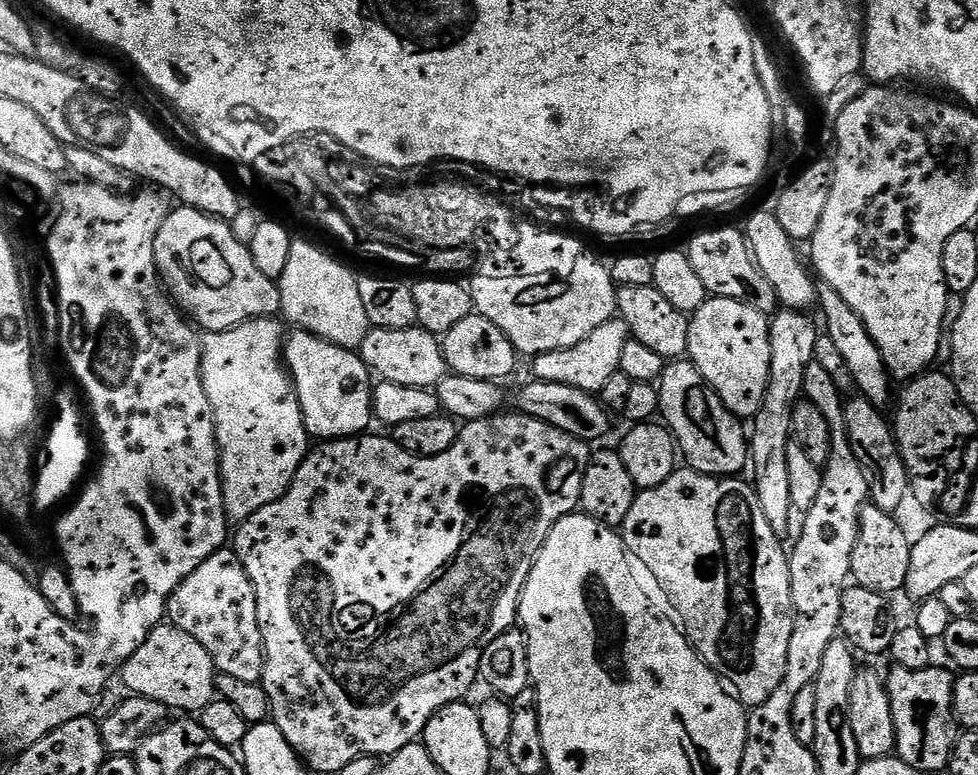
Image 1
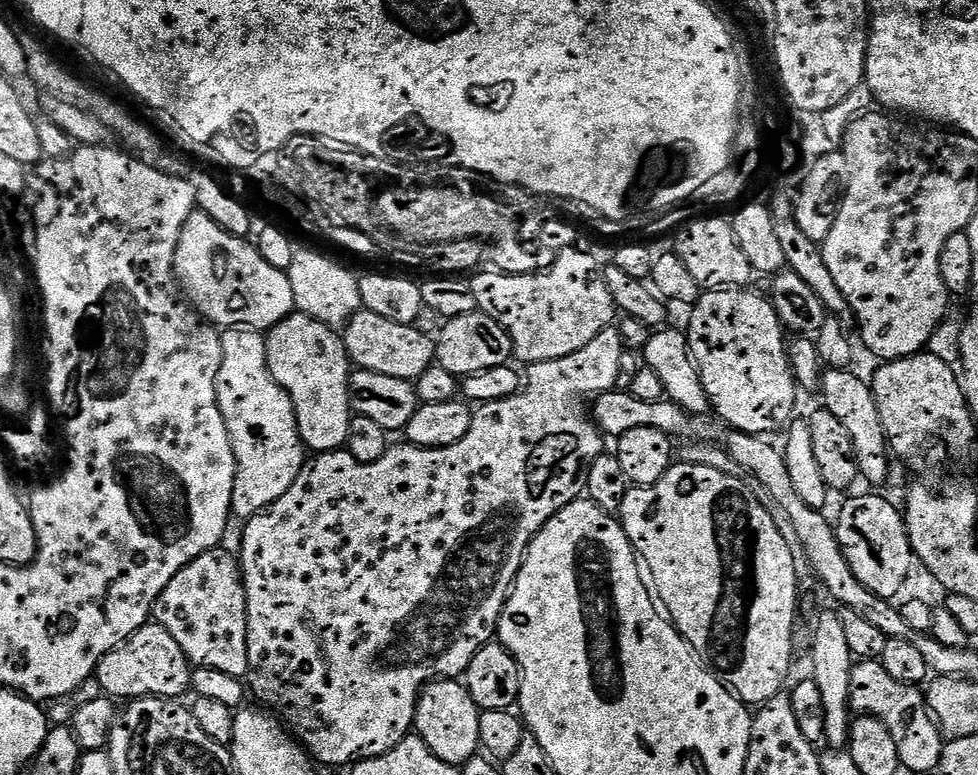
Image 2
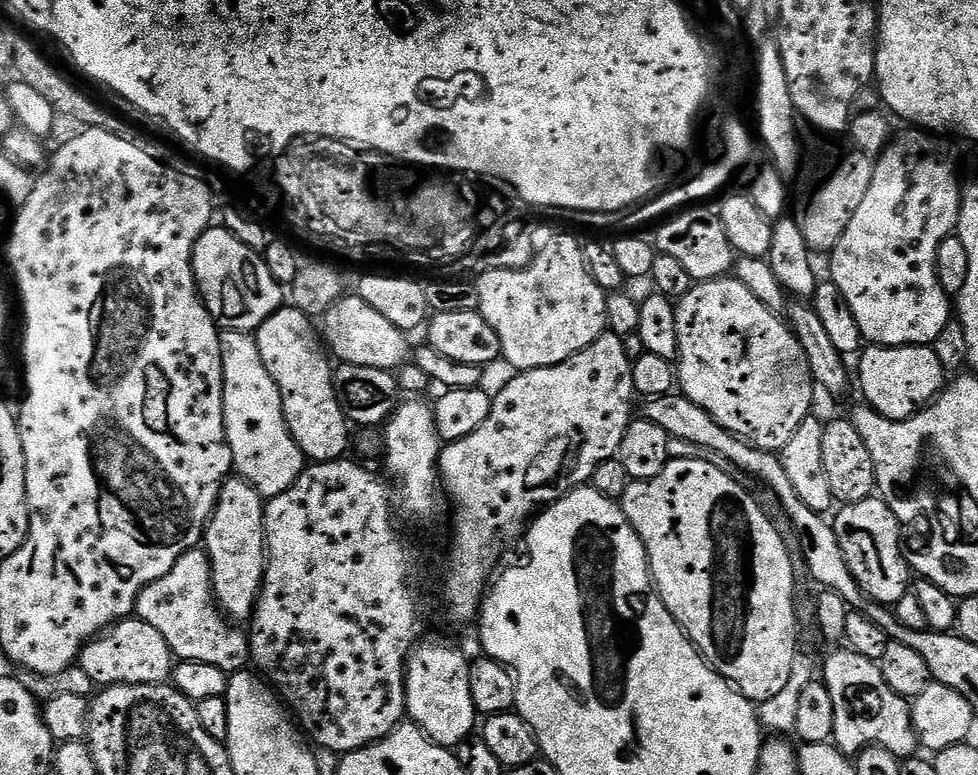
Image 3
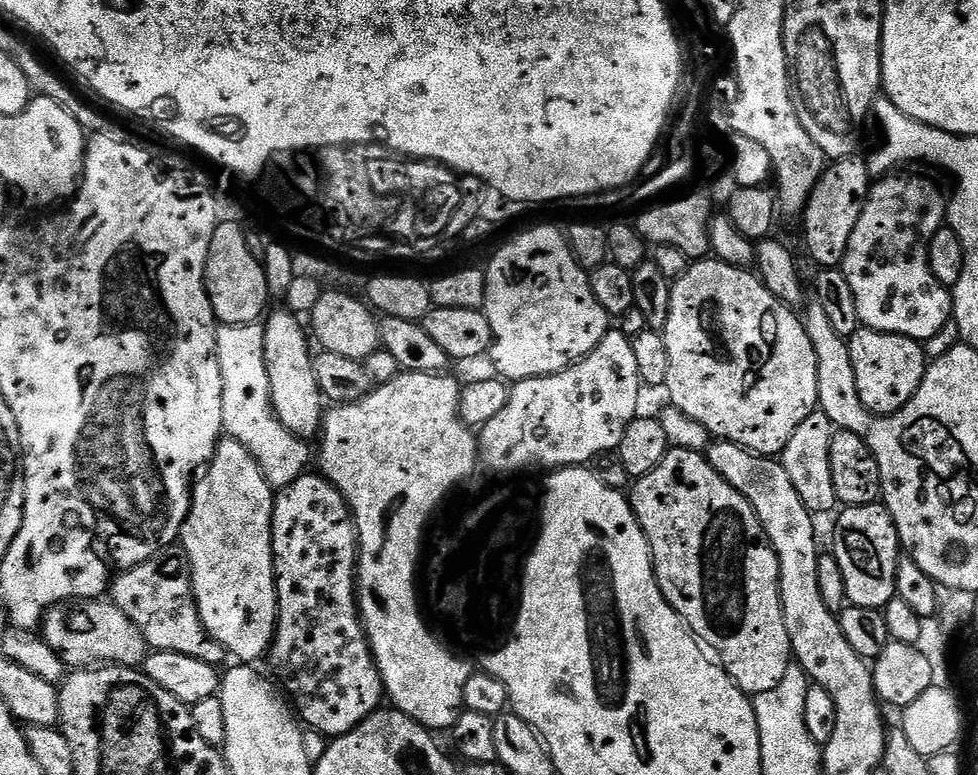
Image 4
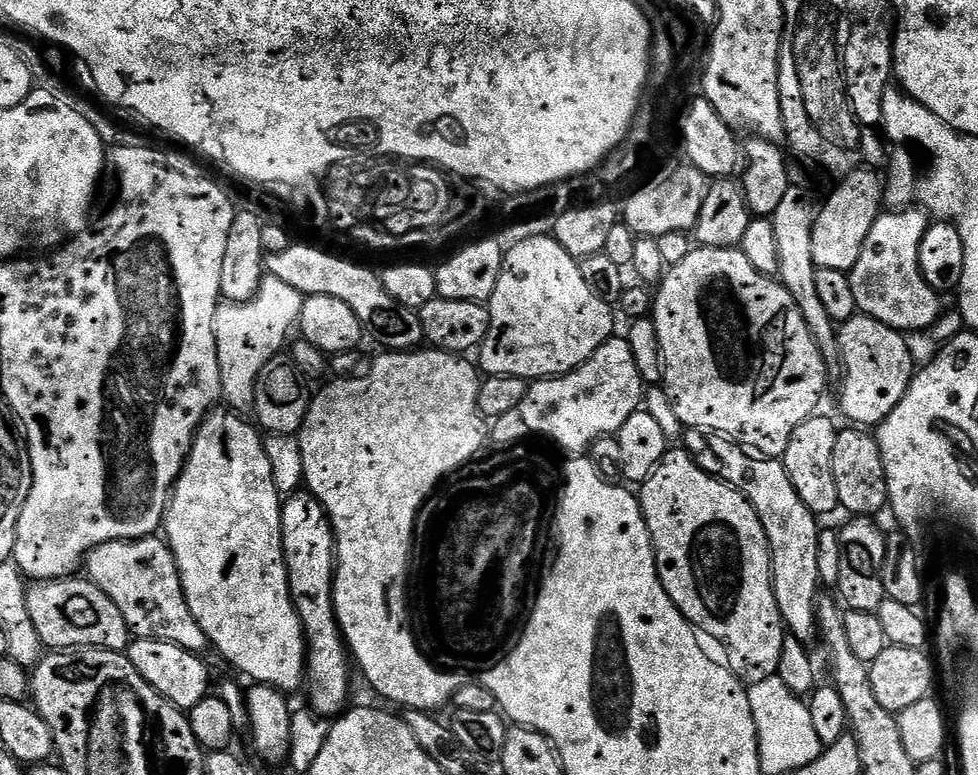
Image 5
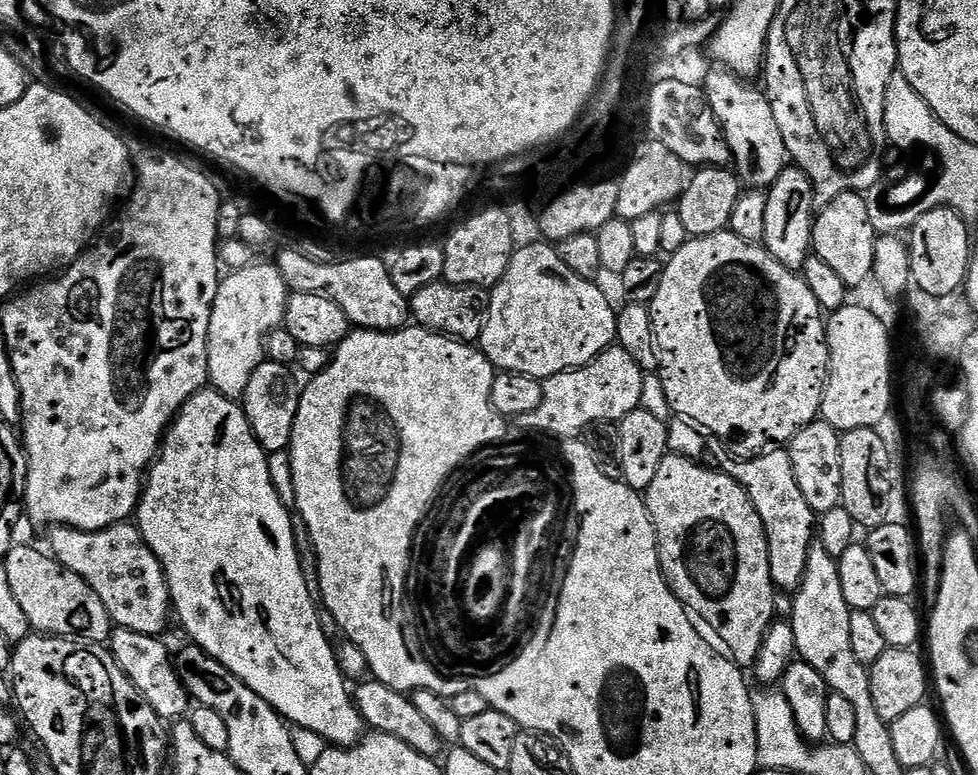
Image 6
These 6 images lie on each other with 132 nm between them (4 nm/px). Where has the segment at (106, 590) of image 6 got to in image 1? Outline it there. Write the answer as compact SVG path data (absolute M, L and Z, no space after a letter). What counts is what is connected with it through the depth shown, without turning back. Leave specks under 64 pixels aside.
M231 547L220 548L190 578L186 578L174 590L174 594L168 599L166 609L167 619L176 628L186 630L190 638L198 638L202 646L206 646L206 654L216 663L217 673L238 678L241 682L261 683L264 678L264 643L262 642L262 630L258 626L258 598L254 594L254 586L238 558L238 554Z

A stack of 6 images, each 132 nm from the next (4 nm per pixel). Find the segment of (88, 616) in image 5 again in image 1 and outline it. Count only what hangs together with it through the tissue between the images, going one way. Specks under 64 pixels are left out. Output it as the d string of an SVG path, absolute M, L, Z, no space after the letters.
M162 622L154 629L146 638L146 642L142 642L142 646L138 646L138 650L134 650L134 654L130 654L130 658L123 661L122 673L124 672L124 684L127 690L134 696L145 696L154 702L163 704L165 709L181 708L181 713L198 714L212 700L217 699L216 690L216 663L210 658L210 654L206 654L206 646L202 646L202 642L198 642L198 638L190 638L190 634L186 634L186 630L176 628L170 622Z

